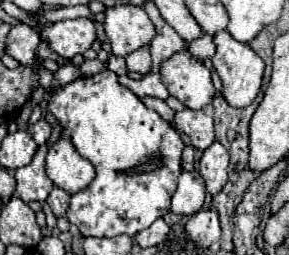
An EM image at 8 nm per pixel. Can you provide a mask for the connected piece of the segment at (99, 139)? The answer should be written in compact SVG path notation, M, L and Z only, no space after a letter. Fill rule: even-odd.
M103 70L97 76L91 78L77 78L69 82L65 88L61 88L57 94L49 100L49 112L59 120L61 124L61 136L71 138L77 152L87 158L95 166L95 180L81 192L71 196L69 208L67 208L67 220L69 224L77 226L83 236L135 236L137 232L149 228L157 218L165 216L171 206L171 196L177 190L177 178L181 174L181 152L183 152L183 140L179 134L155 114L155 110L145 108L145 104L125 86L117 82L117 74ZM149 160L159 160L161 166L155 170L145 170L137 174L129 174L127 170L147 164Z

